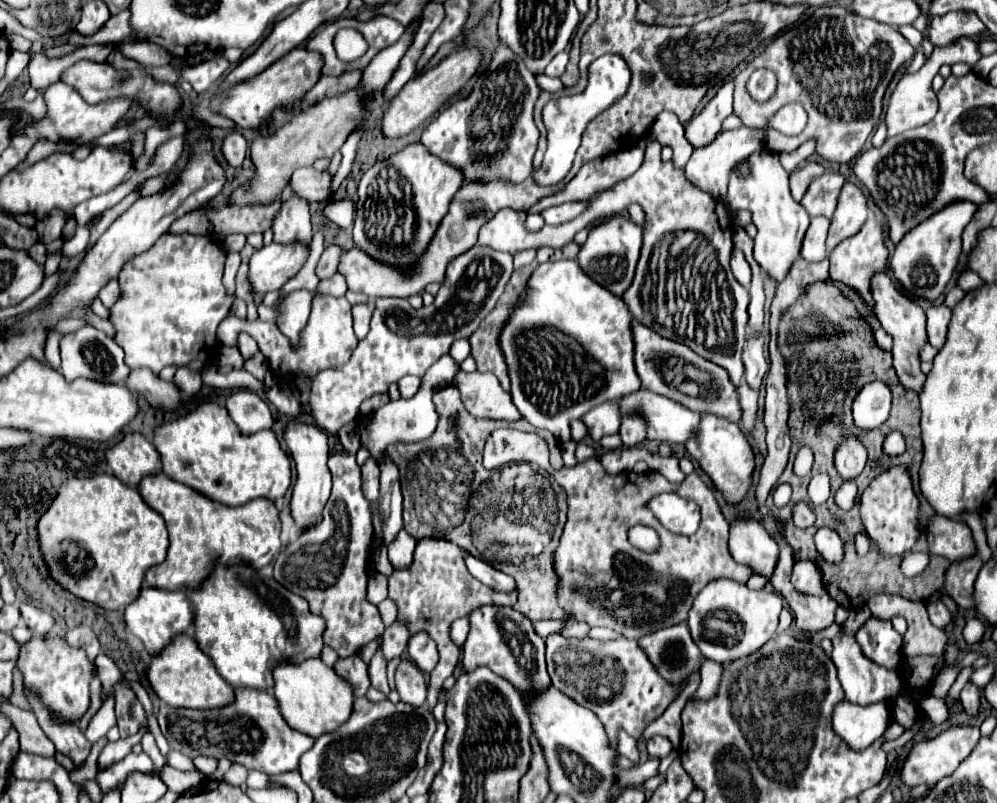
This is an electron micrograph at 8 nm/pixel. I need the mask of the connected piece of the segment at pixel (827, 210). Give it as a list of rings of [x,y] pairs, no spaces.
[[[824,173],[818,179],[814,179],[804,195],[804,199],[800,201],[804,205],[804,209],[808,211],[810,217],[816,215],[826,215],[832,217],[834,209],[836,209],[836,199],[838,193],[844,185],[844,177],[840,173]]]

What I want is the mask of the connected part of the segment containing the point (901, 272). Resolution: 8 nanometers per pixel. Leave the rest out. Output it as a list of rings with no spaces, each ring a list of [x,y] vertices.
[[[956,201],[910,229],[902,241],[896,245],[890,265],[894,271],[894,277],[902,283],[906,291],[910,291],[916,297],[936,299],[942,295],[946,283],[950,281],[962,253],[962,231],[970,223],[972,215],[976,213],[978,205],[972,201]]]

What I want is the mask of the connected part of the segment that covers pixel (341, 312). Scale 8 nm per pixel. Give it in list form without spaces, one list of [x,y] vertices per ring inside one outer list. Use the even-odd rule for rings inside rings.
[[[316,293],[312,299],[312,313],[308,319],[308,325],[302,329],[300,333],[300,341],[296,347],[290,345],[290,339],[284,337],[278,327],[274,323],[266,323],[266,321],[248,321],[248,319],[240,319],[236,315],[228,315],[228,319],[224,319],[224,323],[220,325],[218,331],[218,339],[222,345],[238,345],[238,335],[240,333],[248,333],[252,339],[256,339],[260,351],[264,353],[268,367],[274,375],[278,375],[278,371],[290,373],[290,377],[316,377],[320,371],[324,369],[340,369],[352,355],[352,351],[358,345],[358,339],[354,335],[352,329],[352,313],[350,313],[350,303],[346,301],[346,297],[330,297],[330,295],[320,295]]]

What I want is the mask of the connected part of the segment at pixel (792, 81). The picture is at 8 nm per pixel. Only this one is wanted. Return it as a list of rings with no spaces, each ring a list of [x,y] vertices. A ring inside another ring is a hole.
[[[826,5],[826,7],[818,7],[814,9],[808,17],[800,19],[798,23],[794,23],[788,31],[784,31],[782,35],[778,35],[766,49],[764,53],[756,55],[738,75],[736,75],[736,83],[734,83],[734,115],[748,127],[764,127],[768,123],[768,119],[786,103],[802,103],[806,113],[808,113],[808,125],[806,129],[798,135],[798,137],[786,137],[778,131],[768,131],[768,143],[766,147],[772,151],[792,151],[796,149],[800,143],[804,143],[806,139],[814,137],[818,141],[816,145],[816,153],[824,159],[824,161],[842,161],[848,163],[854,157],[858,157],[858,153],[862,153],[866,139],[870,137],[870,133],[874,131],[874,127],[880,121],[880,113],[882,113],[882,97],[892,81],[892,77],[896,75],[896,71],[900,71],[914,55],[914,47],[904,39],[904,35],[894,29],[894,27],[884,27],[882,23],[876,23],[874,19],[864,19],[844,7],[838,5]],[[856,53],[862,53],[862,61],[858,61],[858,67],[848,67],[852,61],[858,59]],[[756,69],[770,69],[776,73],[778,79],[778,87],[776,93],[760,103],[756,99],[750,97],[746,83],[750,79],[750,75]]]

